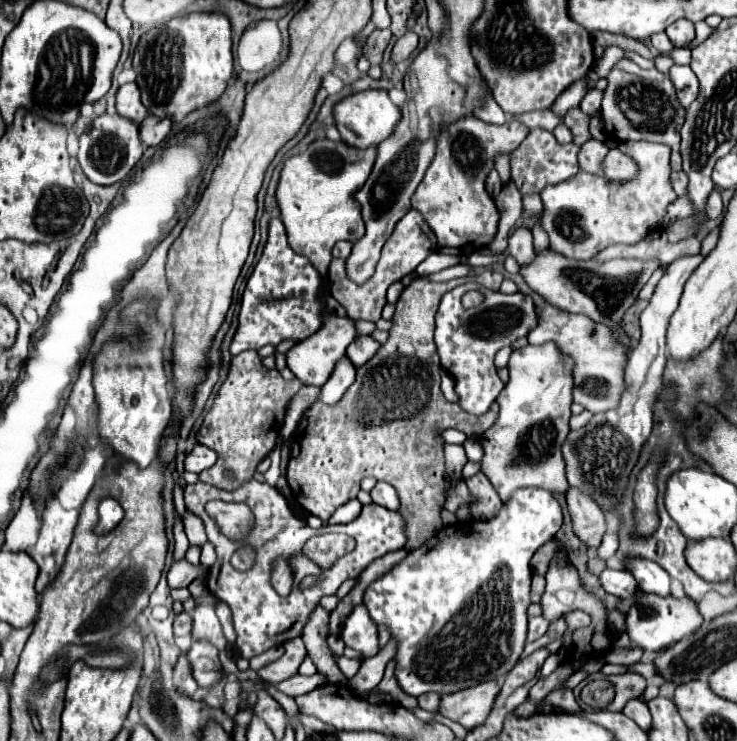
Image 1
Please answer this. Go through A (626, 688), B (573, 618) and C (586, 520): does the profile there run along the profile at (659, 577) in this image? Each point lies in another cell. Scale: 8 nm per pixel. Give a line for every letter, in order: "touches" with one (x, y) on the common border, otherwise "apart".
A: apart
B: apart
C: apart

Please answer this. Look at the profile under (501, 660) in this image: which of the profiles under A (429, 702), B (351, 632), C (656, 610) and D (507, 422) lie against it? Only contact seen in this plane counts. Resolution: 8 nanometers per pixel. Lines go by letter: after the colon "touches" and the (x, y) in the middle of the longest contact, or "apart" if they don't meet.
A: touches (430, 691)
B: touches (369, 615)
C: apart
D: touches (530, 487)

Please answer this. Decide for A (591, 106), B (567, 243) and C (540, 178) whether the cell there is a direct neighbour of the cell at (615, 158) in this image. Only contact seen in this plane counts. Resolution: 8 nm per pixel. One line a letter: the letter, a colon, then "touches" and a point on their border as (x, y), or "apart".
A: apart
B: touches (634, 161)
C: apart

